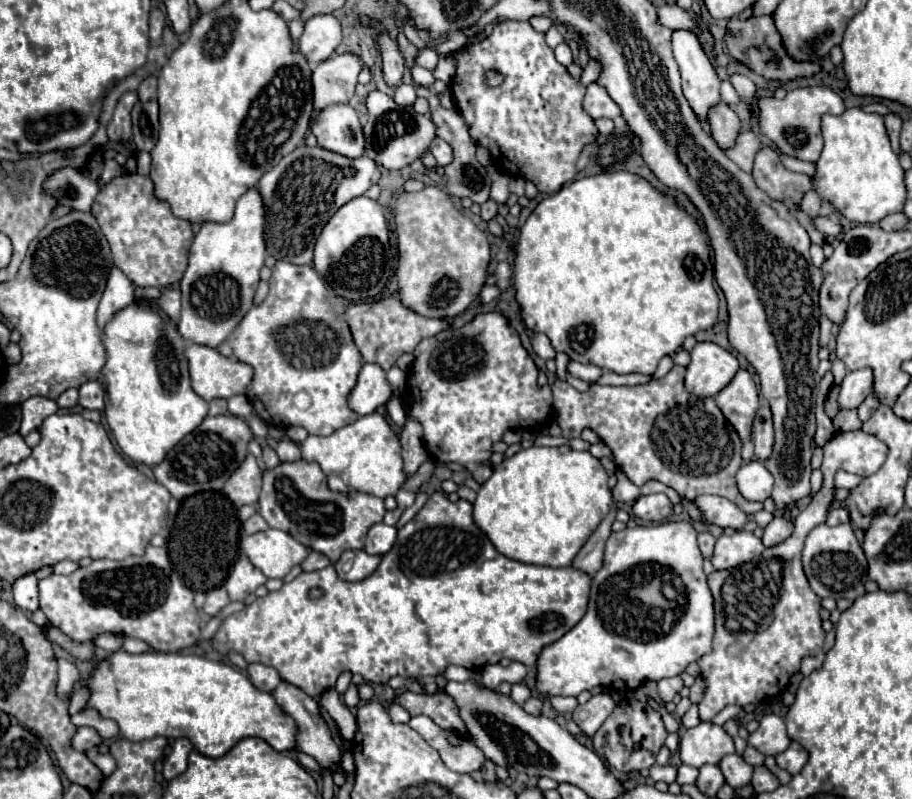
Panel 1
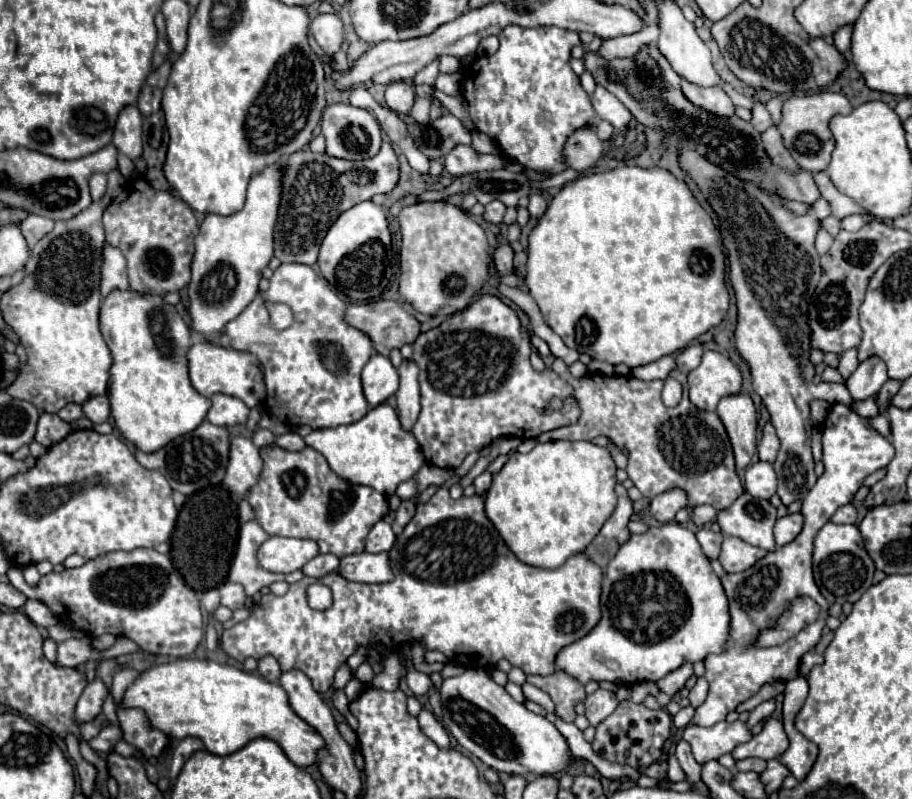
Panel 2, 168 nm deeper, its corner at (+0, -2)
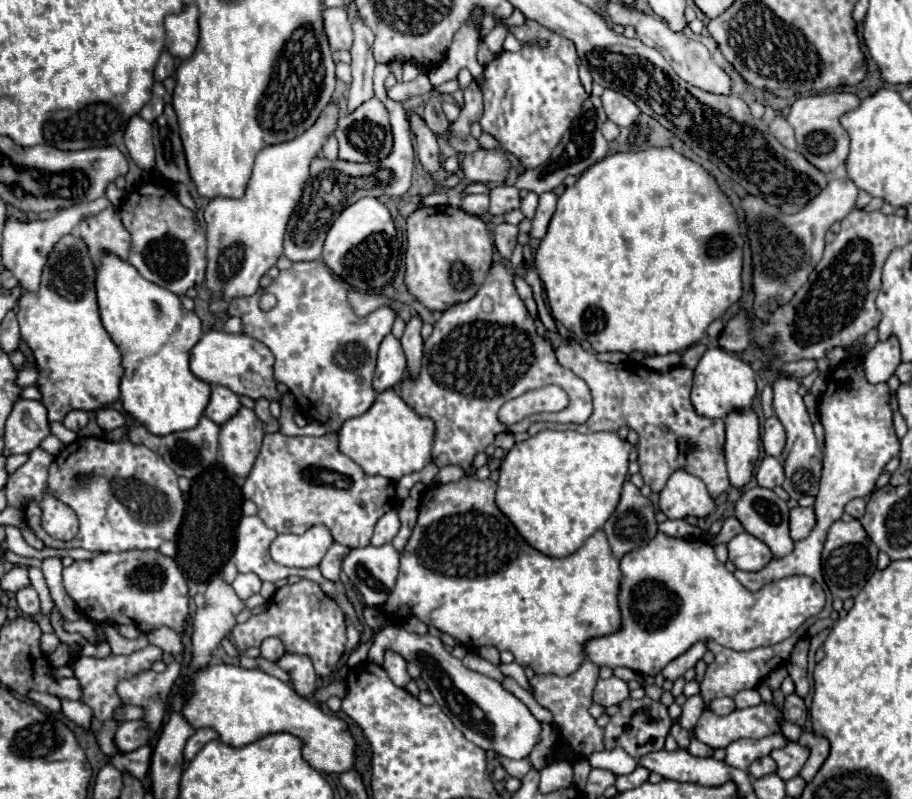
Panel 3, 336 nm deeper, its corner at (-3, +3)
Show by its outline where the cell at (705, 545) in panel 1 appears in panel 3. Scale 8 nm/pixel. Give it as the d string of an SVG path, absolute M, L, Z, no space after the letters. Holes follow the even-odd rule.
M730 516L728 520L724 520L722 532L714 538L714 546L716 546L716 544L720 544L720 542L730 542L730 540L732 540L736 534L740 534L740 532L744 532L744 528L742 528L740 520L738 520L736 516Z

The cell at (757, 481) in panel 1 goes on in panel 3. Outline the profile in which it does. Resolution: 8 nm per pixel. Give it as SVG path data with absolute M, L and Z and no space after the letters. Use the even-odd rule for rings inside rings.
M766 456L766 458L760 462L760 466L758 466L756 480L758 480L758 486L762 486L762 488L780 486L780 484L784 482L784 468L782 468L782 462L780 462L778 458Z

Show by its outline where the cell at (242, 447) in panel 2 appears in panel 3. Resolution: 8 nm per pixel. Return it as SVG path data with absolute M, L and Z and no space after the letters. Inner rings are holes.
M240 408L228 422L220 428L220 454L222 462L236 476L246 478L262 446L264 424L258 420L254 410Z

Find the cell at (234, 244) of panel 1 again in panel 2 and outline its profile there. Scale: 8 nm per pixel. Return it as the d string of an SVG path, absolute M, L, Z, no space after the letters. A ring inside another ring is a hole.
M267 167L251 177L245 207L229 217L207 215L195 237L195 255L191 263L189 317L191 329L203 335L205 341L215 341L223 327L235 319L257 295L261 271L273 257L273 227L281 197L281 169Z

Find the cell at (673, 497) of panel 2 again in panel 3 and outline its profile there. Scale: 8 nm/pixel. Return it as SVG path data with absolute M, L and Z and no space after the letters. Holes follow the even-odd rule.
M678 470L670 476L664 490L660 492L660 510L670 518L706 518L716 512L716 502L708 494L706 484L696 476Z

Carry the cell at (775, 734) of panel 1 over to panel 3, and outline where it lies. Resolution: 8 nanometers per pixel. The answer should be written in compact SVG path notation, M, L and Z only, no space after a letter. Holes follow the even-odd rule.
M772 734L760 740L750 740L750 738L742 738L732 742L726 748L726 758L724 764L732 766L732 768L740 768L740 770L748 770L748 766L756 760L762 758L766 754L770 754L776 748L782 748L788 740L782 734Z

